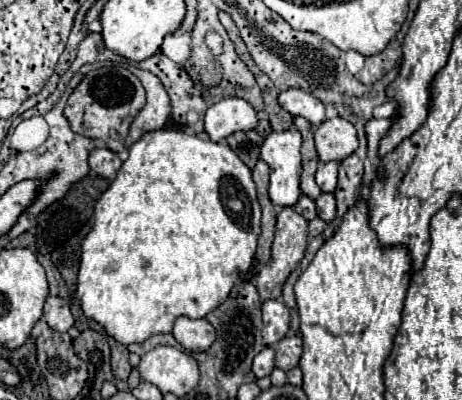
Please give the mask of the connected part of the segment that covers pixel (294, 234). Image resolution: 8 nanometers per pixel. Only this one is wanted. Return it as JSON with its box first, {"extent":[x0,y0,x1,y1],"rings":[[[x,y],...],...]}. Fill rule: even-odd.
{"extent":[255,207,307,301],"rings":[[[293,207],[279,209],[277,227],[275,227],[275,241],[273,241],[273,247],[271,247],[271,259],[255,275],[255,287],[257,287],[263,301],[281,297],[283,283],[287,281],[289,273],[301,263],[303,253],[305,253],[305,245],[307,245],[307,219],[303,215],[299,215]]]}

